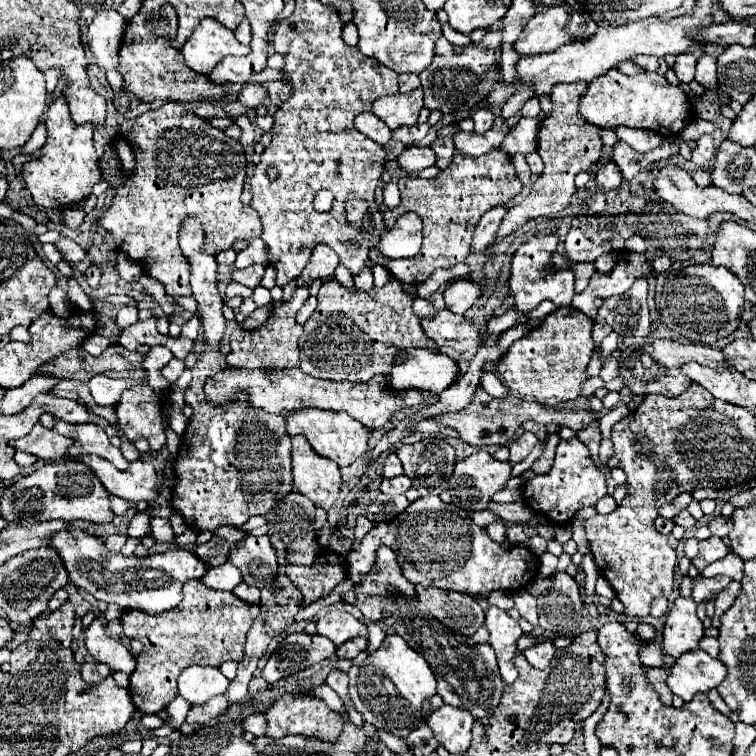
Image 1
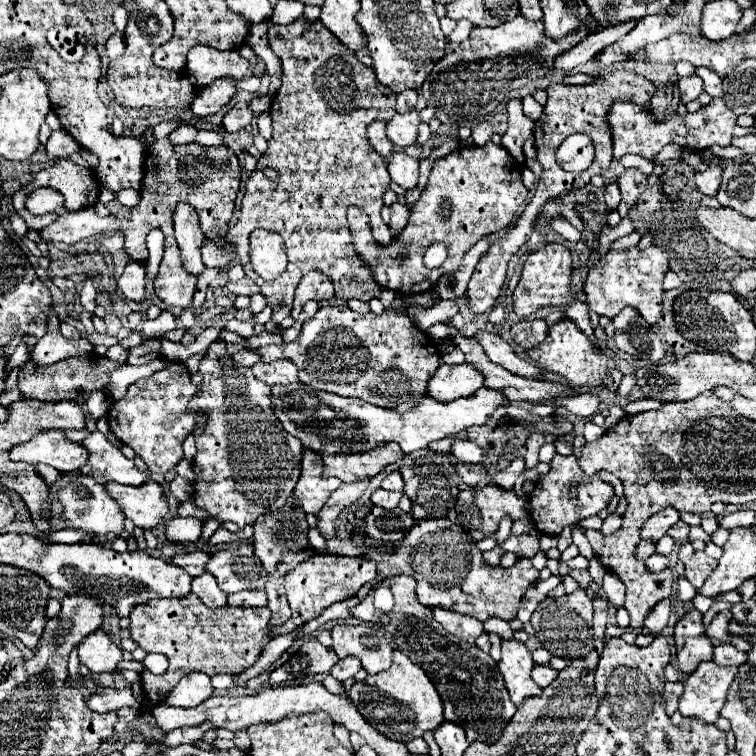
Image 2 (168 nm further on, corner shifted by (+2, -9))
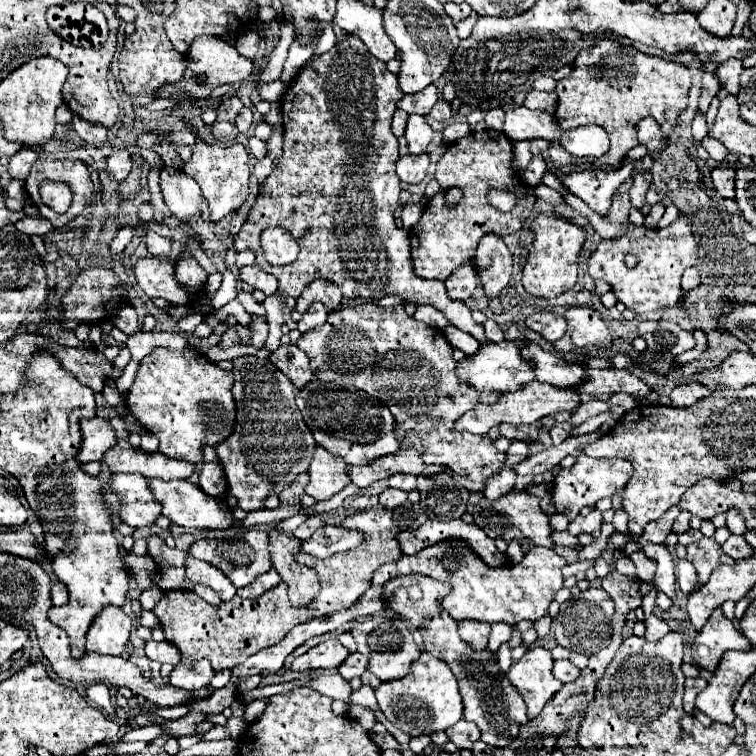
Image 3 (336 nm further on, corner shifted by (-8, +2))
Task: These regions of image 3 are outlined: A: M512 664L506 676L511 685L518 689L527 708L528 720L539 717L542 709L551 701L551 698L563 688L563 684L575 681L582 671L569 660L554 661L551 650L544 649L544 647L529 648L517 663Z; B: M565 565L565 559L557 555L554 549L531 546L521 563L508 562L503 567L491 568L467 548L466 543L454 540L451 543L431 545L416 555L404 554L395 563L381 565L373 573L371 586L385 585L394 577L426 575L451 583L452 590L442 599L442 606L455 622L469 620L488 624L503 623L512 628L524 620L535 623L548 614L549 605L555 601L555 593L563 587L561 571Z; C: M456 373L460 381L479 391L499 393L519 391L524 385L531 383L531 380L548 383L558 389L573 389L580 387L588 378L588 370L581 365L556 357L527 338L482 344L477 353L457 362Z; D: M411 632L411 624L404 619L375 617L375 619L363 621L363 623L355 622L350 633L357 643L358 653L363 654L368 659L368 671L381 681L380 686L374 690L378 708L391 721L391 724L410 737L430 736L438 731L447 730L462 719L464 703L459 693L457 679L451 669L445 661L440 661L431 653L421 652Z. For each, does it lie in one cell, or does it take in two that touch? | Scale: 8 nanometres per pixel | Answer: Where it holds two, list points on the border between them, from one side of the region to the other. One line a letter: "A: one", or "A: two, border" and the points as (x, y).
A: two, border (554, 661), (551, 672), (563, 683)
B: one
C: two, border (530, 342), (521, 350), (521, 354), (533, 365), (536, 379)
D: two, border (421, 652), (404, 676), (395, 680), (381, 682)

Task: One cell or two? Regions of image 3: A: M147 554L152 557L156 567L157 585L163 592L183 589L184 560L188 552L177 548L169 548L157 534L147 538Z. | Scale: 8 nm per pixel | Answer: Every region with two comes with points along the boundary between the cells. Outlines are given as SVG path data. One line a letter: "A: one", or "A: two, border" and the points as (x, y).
A: one

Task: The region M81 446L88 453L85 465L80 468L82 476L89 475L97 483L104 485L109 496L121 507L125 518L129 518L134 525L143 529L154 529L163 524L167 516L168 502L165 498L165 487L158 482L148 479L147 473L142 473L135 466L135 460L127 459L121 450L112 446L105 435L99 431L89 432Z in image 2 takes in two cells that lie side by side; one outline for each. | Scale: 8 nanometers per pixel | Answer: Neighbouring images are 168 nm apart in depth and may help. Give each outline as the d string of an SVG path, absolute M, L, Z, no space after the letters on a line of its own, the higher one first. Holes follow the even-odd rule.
M89 432L89 436L81 440L81 446L88 453L85 465L80 468L82 476L89 475L102 485L108 480L128 486L138 486L148 481L147 473L136 468L135 460L127 459L101 432Z
M108 480L104 485L109 496L121 507L125 518L143 529L154 529L163 524L167 516L168 502L165 487L149 480L138 486L128 486Z

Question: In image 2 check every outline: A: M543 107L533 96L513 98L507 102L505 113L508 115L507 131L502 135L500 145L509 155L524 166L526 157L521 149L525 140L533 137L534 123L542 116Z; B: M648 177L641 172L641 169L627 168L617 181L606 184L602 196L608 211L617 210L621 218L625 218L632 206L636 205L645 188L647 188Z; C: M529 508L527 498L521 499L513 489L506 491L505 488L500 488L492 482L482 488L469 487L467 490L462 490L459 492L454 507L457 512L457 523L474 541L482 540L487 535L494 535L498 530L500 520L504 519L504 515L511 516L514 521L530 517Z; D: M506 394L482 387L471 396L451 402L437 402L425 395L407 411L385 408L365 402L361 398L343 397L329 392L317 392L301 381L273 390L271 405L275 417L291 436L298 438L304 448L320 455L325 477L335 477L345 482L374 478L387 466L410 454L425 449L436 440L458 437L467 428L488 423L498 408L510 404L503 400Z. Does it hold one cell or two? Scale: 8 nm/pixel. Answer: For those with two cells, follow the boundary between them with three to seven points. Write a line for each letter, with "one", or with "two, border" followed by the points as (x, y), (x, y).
A: two, border (522, 98), (521, 109), (534, 122)
B: two, border (616, 182), (620, 195), (616, 208)
C: one
D: two, border (316, 453), (365, 451), (383, 442), (395, 442), (404, 453)

